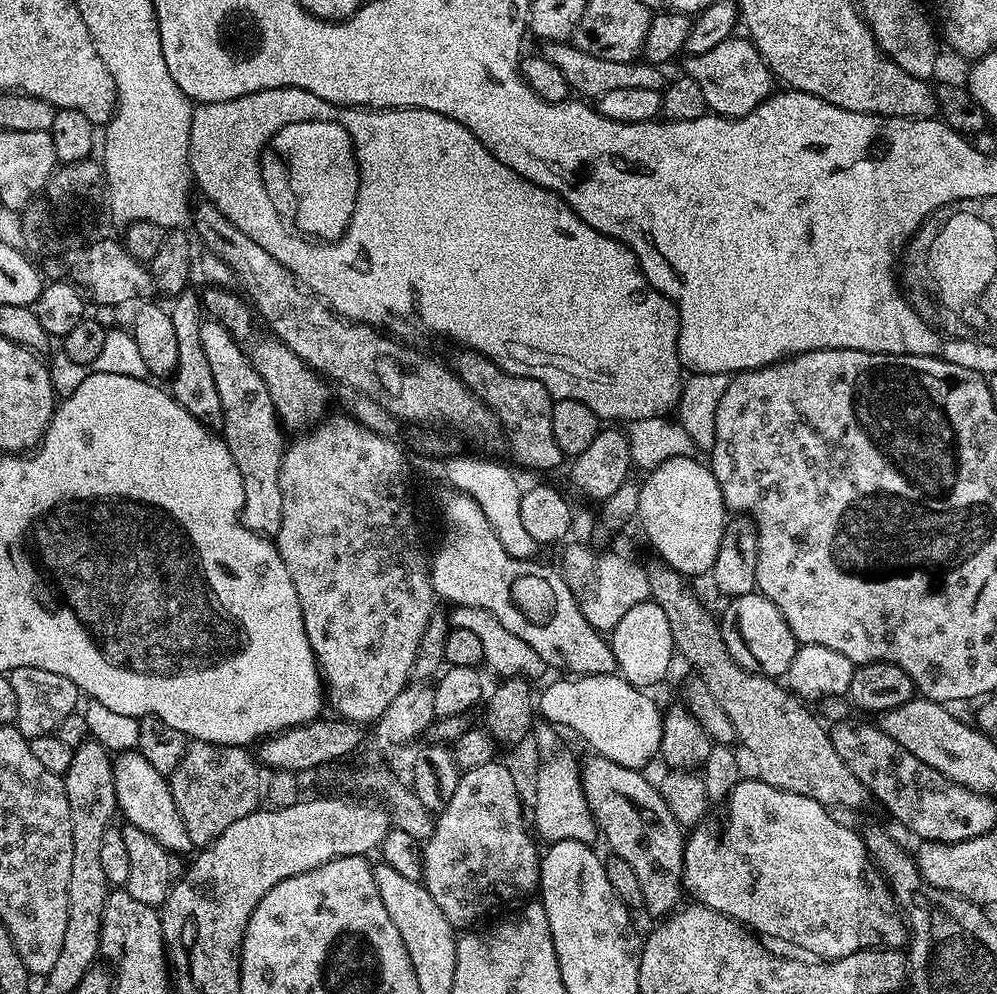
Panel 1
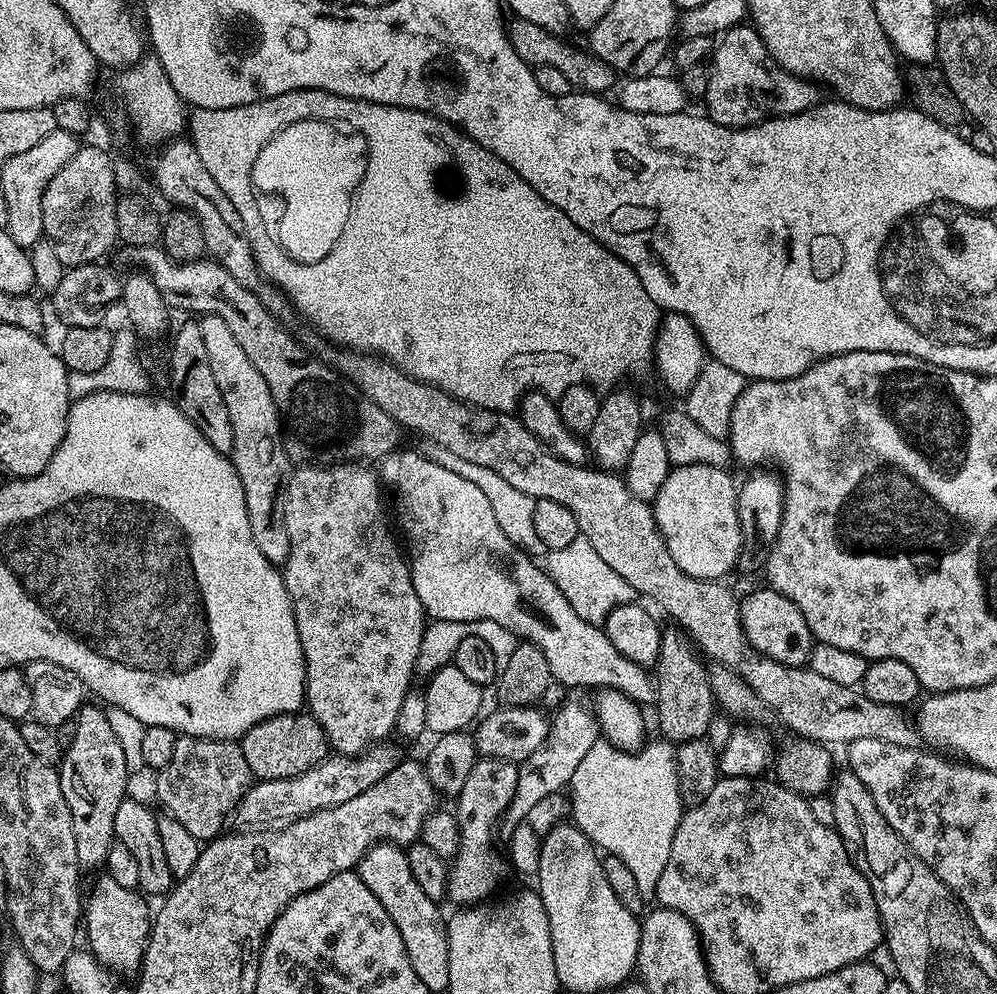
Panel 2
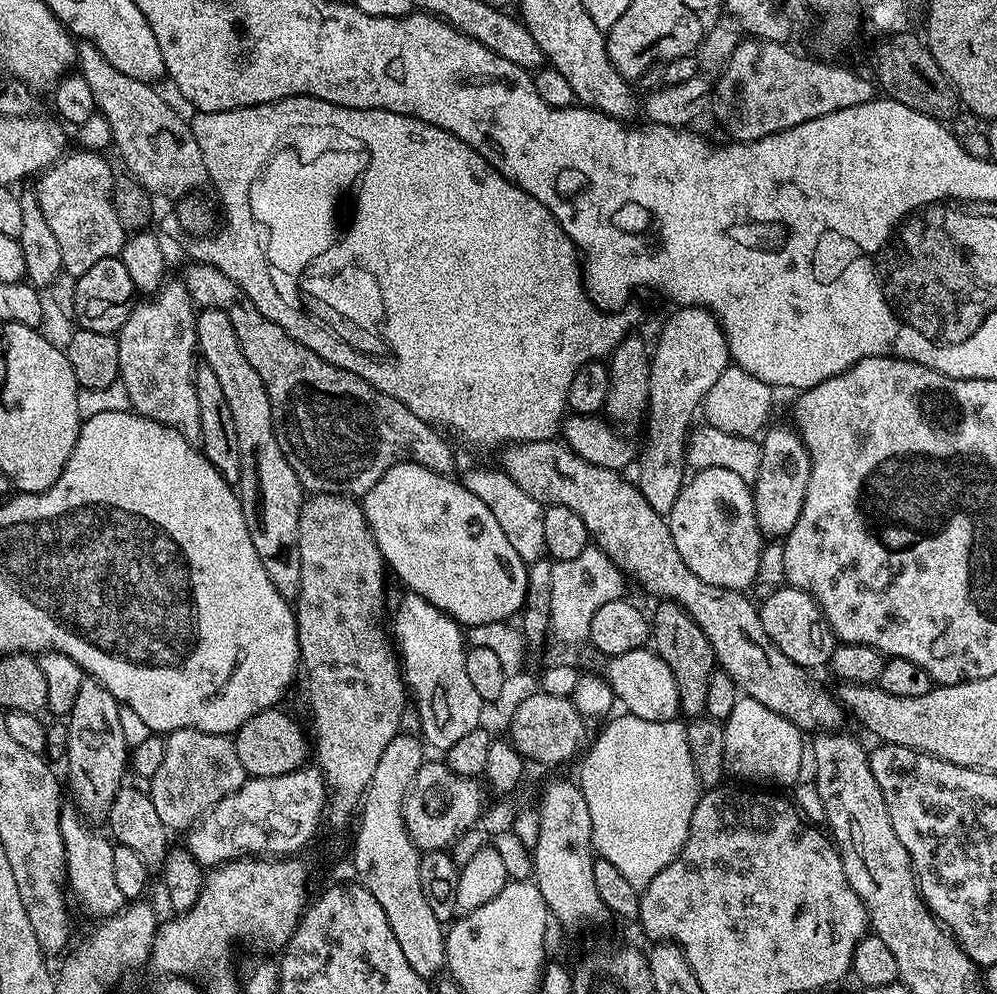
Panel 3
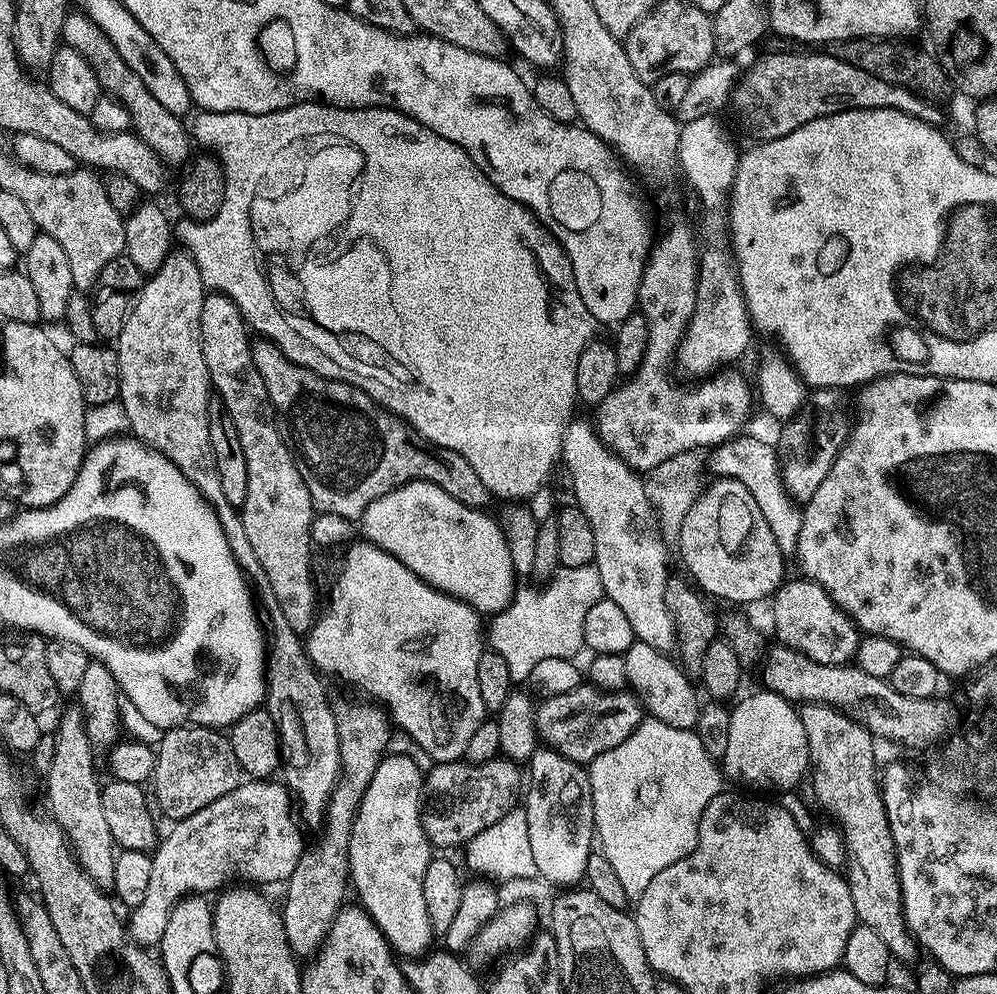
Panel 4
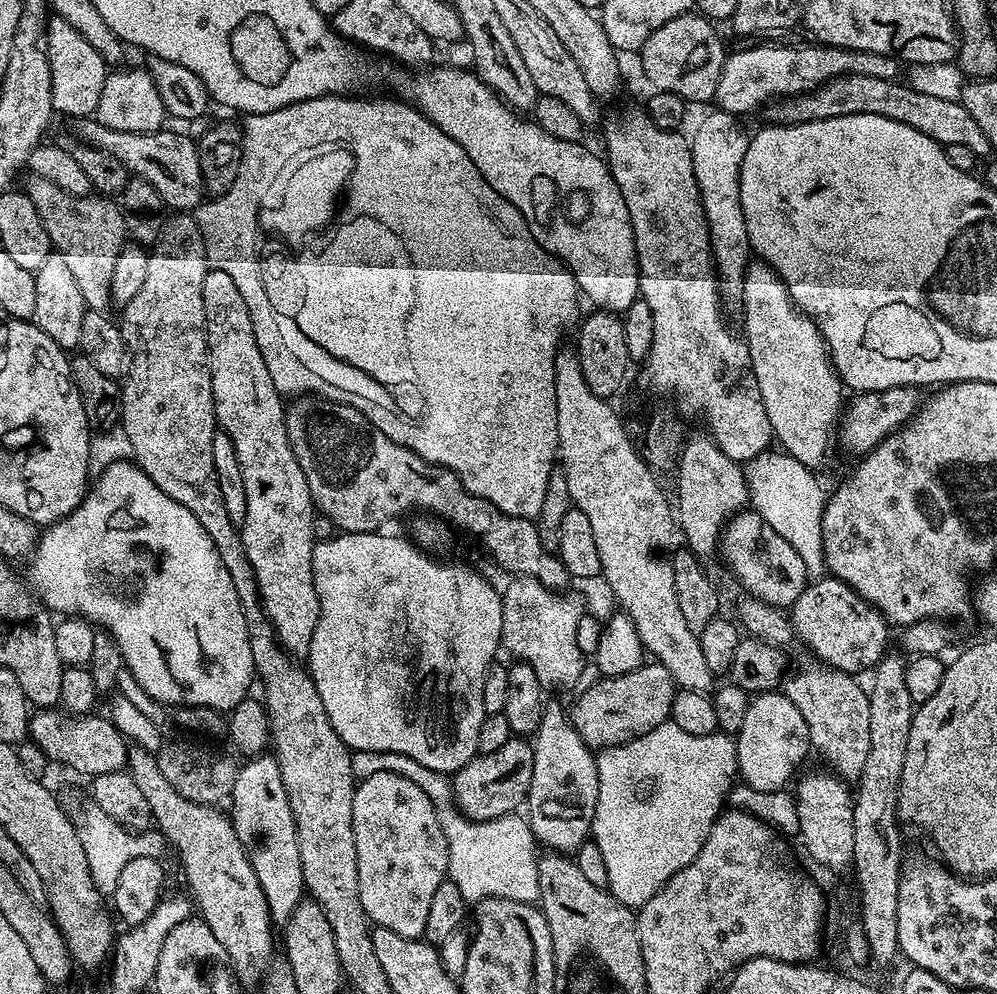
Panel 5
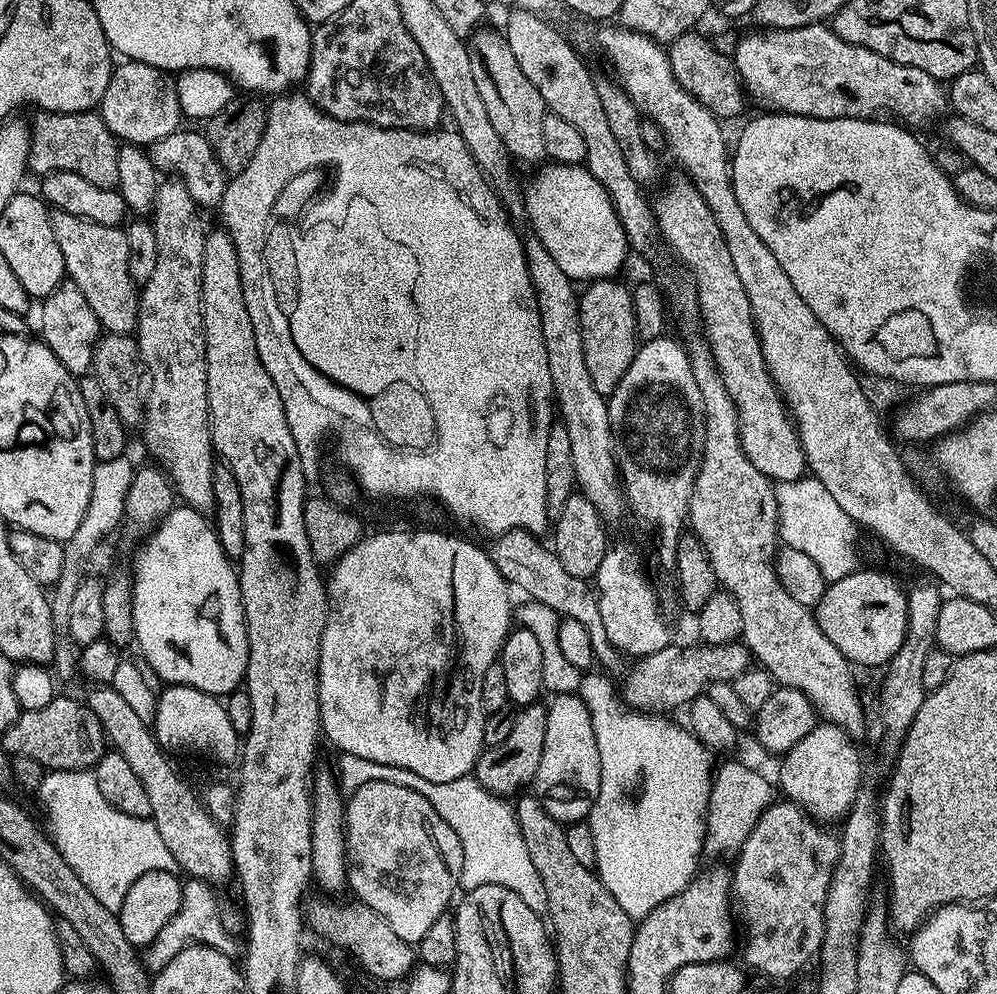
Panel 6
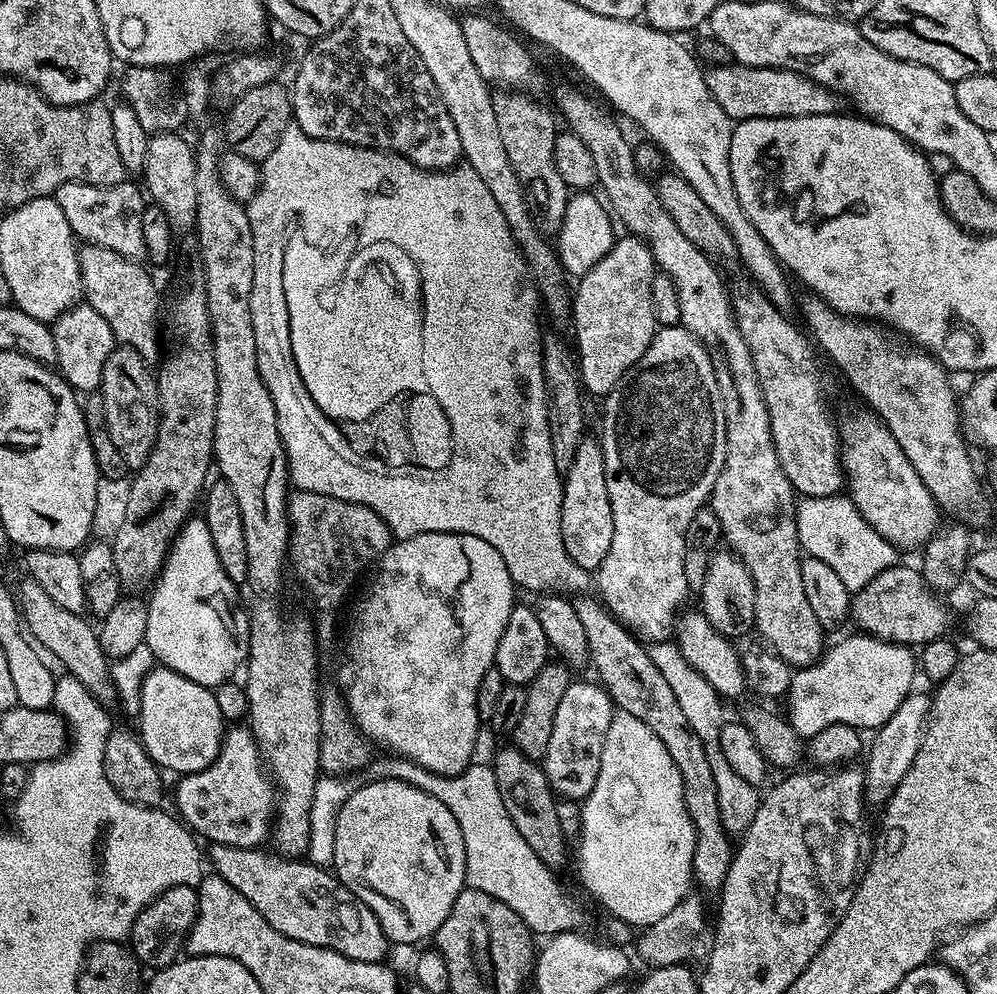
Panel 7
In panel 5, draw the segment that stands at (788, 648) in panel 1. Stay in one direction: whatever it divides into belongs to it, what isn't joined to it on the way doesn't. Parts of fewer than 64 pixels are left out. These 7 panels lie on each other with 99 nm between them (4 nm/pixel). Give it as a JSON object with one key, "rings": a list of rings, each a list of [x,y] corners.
{"rings":[[[835,578],[811,581],[792,604],[790,619],[795,639],[800,639],[827,667],[843,672],[861,674],[875,669],[889,647],[890,625],[882,613],[867,604],[846,582]]]}

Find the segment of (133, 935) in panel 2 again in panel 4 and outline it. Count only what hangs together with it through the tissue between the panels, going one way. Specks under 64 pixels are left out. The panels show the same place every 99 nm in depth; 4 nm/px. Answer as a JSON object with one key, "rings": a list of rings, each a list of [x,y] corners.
{"rings":[[[79,707],[66,709],[60,716],[60,725],[54,728],[54,763],[46,773],[49,804],[47,807],[52,819],[62,826],[82,870],[90,874],[90,878],[98,887],[111,890],[114,886],[114,862],[118,845],[114,834],[110,834],[106,813],[102,811],[102,780],[96,777],[92,752],[94,753],[94,746],[88,741],[84,729],[84,715]]]}

